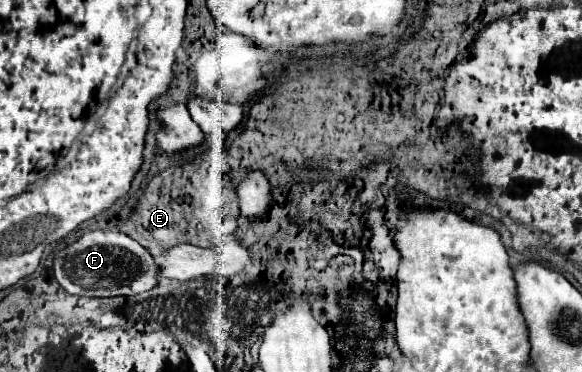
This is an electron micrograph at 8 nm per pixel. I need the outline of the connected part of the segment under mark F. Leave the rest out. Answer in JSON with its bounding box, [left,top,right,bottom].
[53,229,159,297]

